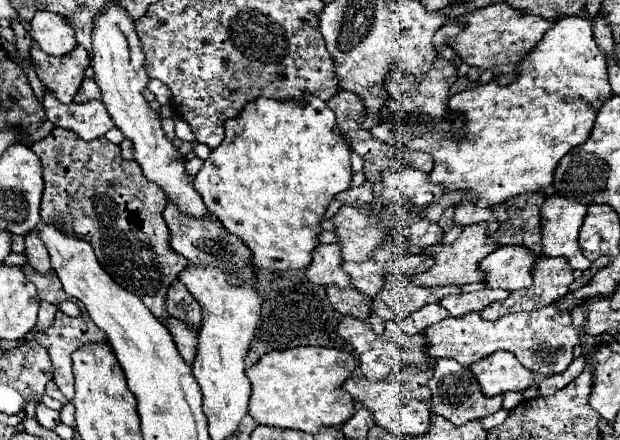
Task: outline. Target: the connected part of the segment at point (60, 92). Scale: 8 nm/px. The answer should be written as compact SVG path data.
M32 42L30 58L38 64L36 74L42 84L46 84L46 88L52 90L60 102L70 104L84 80L84 70L90 66L90 56L86 48L76 46L70 54L56 58L42 52L38 44Z

